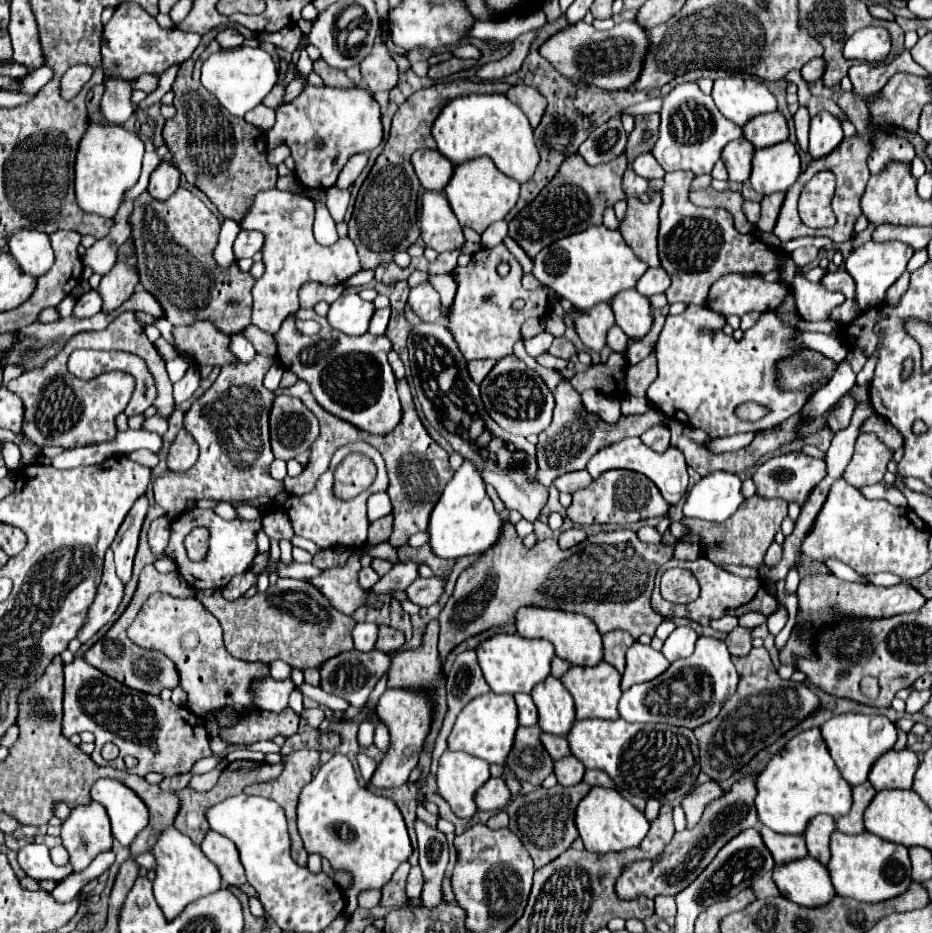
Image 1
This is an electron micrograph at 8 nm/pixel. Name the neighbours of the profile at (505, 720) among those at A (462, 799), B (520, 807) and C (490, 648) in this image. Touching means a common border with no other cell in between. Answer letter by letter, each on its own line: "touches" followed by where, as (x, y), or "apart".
A: touches (470, 754)
B: apart
C: touches (501, 694)

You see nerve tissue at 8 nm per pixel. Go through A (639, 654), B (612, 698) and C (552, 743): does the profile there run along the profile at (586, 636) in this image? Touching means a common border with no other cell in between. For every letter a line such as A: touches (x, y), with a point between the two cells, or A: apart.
A: apart
B: touches (586, 666)
C: apart

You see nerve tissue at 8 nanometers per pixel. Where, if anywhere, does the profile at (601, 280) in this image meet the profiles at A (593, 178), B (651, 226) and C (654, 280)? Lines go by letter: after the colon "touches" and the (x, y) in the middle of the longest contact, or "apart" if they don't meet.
A: touches (565, 236)
B: touches (631, 249)
C: touches (641, 276)

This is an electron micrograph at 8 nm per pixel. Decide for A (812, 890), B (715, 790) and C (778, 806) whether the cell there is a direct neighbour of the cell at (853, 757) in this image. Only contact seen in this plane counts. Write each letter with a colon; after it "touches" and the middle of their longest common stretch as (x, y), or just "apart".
A: apart
B: apart
C: touches (833, 759)

